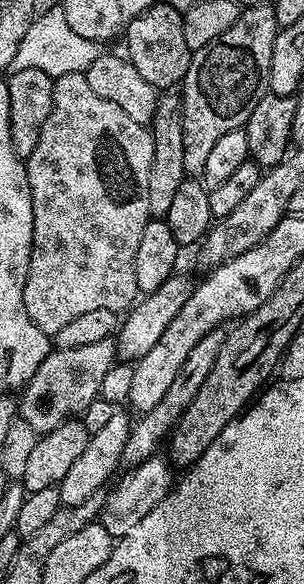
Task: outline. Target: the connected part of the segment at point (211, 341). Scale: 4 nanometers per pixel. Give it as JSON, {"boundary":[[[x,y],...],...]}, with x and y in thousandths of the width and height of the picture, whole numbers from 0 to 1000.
{"boundary":[[[734,560],[691,565],[691,572],[678,572],[678,579],[664,579],[664,586],[651,586],[638,592],[638,599],[625,599],[625,613],[612,613],[612,620],[599,620],[599,634],[586,634],[572,654],[559,654],[559,668],[546,668],[546,675],[533,675],[533,683],[510,692],[507,702],[470,707],[451,717],[461,721],[434,726],[421,755],[408,765],[405,786],[411,789],[434,788],[431,791],[464,795],[530,769],[533,759],[599,716],[612,695],[625,695],[625,688],[638,688],[638,675],[651,675],[651,668],[664,668],[664,654],[678,654],[678,640],[691,640],[691,634],[704,630],[704,613],[717,610],[717,599],[730,599],[740,574]]]}

